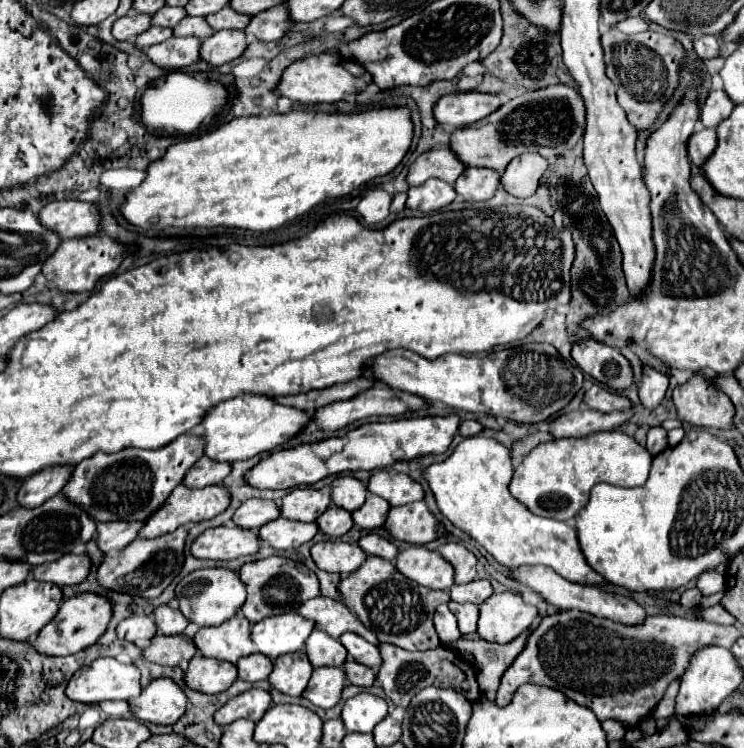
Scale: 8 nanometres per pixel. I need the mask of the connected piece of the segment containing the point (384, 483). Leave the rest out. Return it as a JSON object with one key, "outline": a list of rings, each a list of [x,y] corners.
{"outline":[[[381,470],[375,476],[371,476],[367,488],[385,498],[391,506],[403,506],[409,502],[417,502],[425,498],[425,492],[419,482],[415,482],[411,476],[401,472],[389,472]]]}

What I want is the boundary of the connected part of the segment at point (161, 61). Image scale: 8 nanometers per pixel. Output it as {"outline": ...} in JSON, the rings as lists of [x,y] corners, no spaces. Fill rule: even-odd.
{"outline":[[[171,38],[167,42],[151,46],[147,50],[147,56],[159,68],[177,70],[177,68],[185,68],[199,62],[201,58],[199,50],[201,50],[199,38]]]}

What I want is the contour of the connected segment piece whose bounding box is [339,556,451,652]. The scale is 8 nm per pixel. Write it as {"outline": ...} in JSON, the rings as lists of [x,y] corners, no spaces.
{"outline":[[[369,556],[359,570],[343,578],[339,590],[345,598],[347,608],[351,608],[367,630],[371,630],[379,644],[391,642],[403,650],[433,650],[441,642],[433,626],[433,614],[439,604],[447,604],[449,592],[423,588],[417,582],[409,582],[391,562],[383,558]]]}

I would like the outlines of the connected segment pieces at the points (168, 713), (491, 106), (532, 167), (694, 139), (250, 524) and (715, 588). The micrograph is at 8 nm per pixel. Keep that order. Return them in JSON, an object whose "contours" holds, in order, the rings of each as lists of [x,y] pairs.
{"contours":[[[[155,678],[137,698],[129,700],[129,706],[141,722],[173,724],[185,714],[187,696],[171,678]]],[[[457,92],[443,96],[435,108],[435,120],[439,124],[447,124],[451,128],[469,126],[497,110],[501,106],[501,98],[497,94],[483,94],[483,92]]],[[[521,154],[509,162],[501,176],[501,186],[515,198],[529,198],[535,194],[541,176],[549,162],[541,154]]],[[[703,128],[695,132],[687,142],[687,152],[689,152],[691,162],[695,166],[701,166],[709,158],[709,154],[715,150],[715,146],[717,146],[715,128]]],[[[251,498],[249,502],[239,506],[239,510],[233,514],[233,522],[241,528],[255,530],[255,528],[261,528],[263,524],[279,518],[279,516],[281,516],[281,510],[279,510],[277,502]]],[[[705,572],[697,580],[697,588],[701,590],[703,596],[711,596],[715,592],[721,592],[721,590],[725,590],[725,576],[719,572]]]]}

